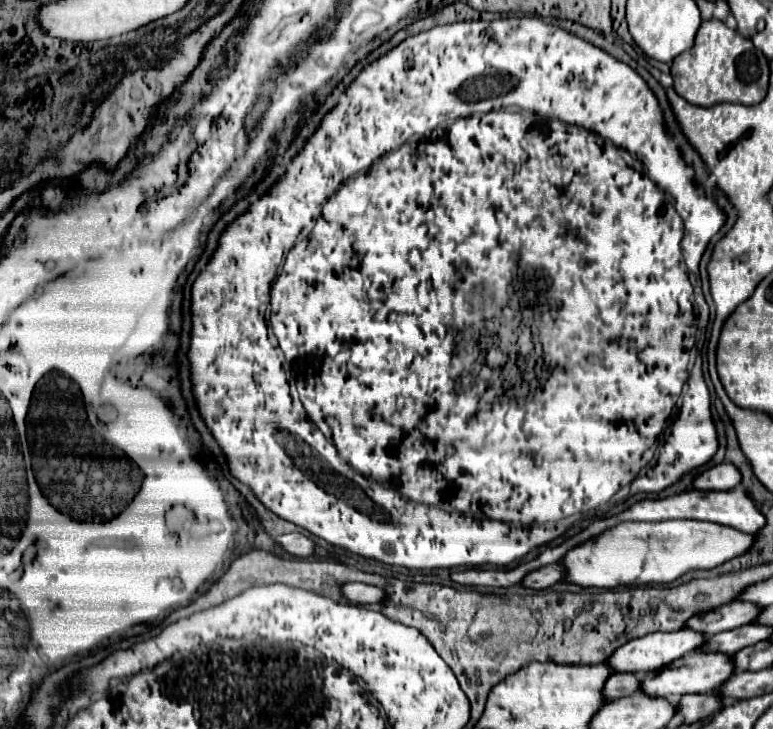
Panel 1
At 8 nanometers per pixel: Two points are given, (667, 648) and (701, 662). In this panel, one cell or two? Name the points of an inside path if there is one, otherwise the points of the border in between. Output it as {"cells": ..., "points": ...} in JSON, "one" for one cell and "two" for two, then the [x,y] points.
{"cells":"two","points":[[640,677],[651,670],[661,669],[672,661],[677,661],[680,657],[683,657],[683,654],[699,650]]}

